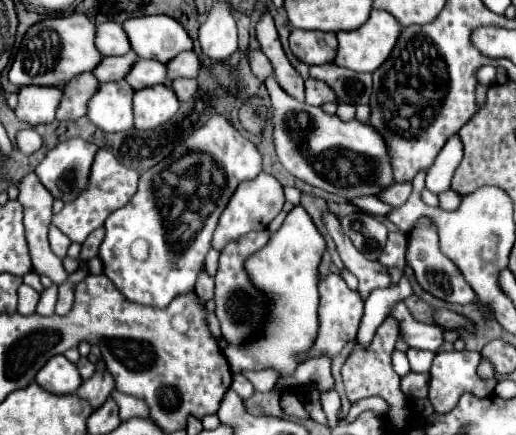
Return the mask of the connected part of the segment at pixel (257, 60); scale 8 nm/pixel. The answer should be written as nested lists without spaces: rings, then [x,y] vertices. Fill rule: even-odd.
[[[255,49],[255,51],[249,53],[249,63],[251,63],[251,69],[253,69],[253,73],[255,73],[255,77],[257,77],[259,81],[265,83],[267,77],[273,77],[273,67],[271,67],[271,63],[267,61],[267,57],[263,55],[261,49]]]

